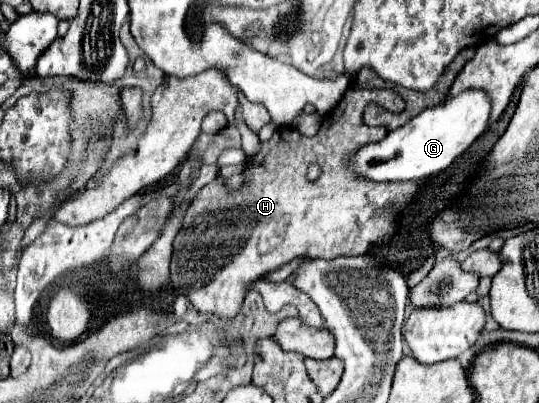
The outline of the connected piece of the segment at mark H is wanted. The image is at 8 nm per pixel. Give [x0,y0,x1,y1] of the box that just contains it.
[171,87,421,321]

